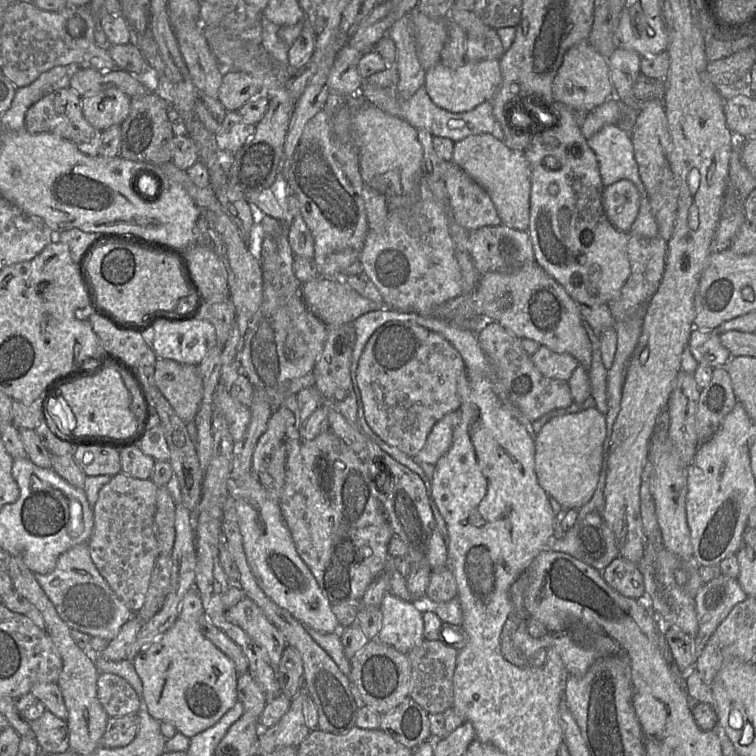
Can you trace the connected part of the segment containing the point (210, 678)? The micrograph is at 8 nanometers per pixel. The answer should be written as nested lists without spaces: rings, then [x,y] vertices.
[[[196,588],[184,596],[181,611],[172,625],[161,637],[141,650],[134,658],[135,670],[143,684],[143,696],[148,713],[161,722],[169,722],[178,732],[188,738],[214,725],[237,702],[239,674],[234,662],[205,638],[199,628],[199,618],[205,614],[202,599]]]

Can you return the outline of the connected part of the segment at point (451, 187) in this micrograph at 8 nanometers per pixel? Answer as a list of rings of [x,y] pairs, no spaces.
[[[452,161],[444,163],[445,185],[454,220],[466,231],[501,223],[488,193]]]

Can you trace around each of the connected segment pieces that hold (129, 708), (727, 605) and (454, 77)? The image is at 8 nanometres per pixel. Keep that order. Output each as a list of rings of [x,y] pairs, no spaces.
[[[99,673],[97,695],[110,718],[135,714],[140,707],[134,688],[124,678],[113,673]]]
[[[722,573],[701,586],[694,597],[698,620],[694,644],[698,657],[732,608],[747,597],[738,577],[732,578]]]
[[[496,59],[484,60],[474,66],[466,66],[464,63],[456,70],[451,70],[439,62],[426,70],[423,88],[430,100],[439,108],[451,113],[465,113],[484,102],[491,102],[501,82],[501,68]]]

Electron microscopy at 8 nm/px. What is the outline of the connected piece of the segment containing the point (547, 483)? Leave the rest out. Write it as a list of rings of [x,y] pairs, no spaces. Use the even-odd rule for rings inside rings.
[[[589,407],[575,413],[551,418],[541,431],[534,435],[537,480],[544,491],[556,499],[562,508],[579,509],[593,496],[602,470],[606,432],[605,415],[597,407]]]

